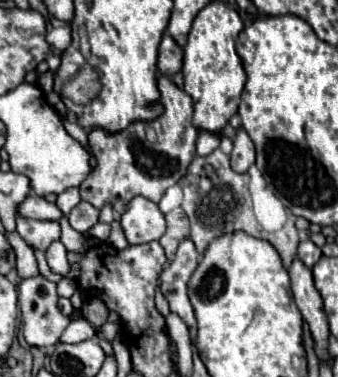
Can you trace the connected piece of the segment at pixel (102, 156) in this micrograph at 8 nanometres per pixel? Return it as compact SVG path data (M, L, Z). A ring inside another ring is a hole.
M158 75L158 91L164 99L164 113L160 117L156 117L152 121L134 121L126 129L116 131L116 133L110 133L100 127L88 131L88 145L90 145L92 155L96 157L96 167L80 185L82 201L92 203L96 209L102 209L104 205L112 205L114 211L118 215L122 215L122 211L126 211L130 199L134 199L134 197L142 195L142 197L158 203L162 199L164 191L170 185L178 183L180 177L186 173L186 169L196 153L194 143L196 143L196 135L198 135L198 129L192 127L192 99L182 89L178 89L168 75Z

